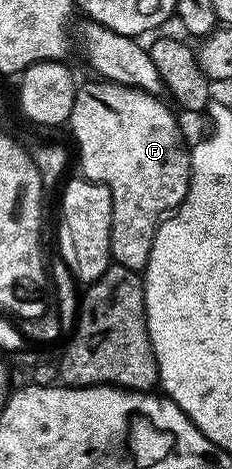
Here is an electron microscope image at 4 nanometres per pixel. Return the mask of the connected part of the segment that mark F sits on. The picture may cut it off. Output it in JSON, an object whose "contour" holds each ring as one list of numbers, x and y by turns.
{"contour":[[94,79,88,85,80,84,75,90,75,102,71,112,69,130,75,136,75,141,79,144,79,165,83,168,83,173,88,177,88,182,98,183,104,186,108,193,111,194,111,256,114,264,124,265,126,269,136,271,146,270,147,260,153,247,155,233,159,230,159,222,164,220,168,215,179,208,181,202,187,197,189,183,191,182,191,159,188,150,183,149,183,137,179,134,179,125,175,122,175,117,162,105,160,98,153,94,147,94,140,89,131,88,127,85,115,84,112,81]]}

